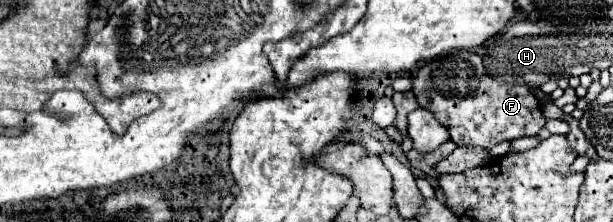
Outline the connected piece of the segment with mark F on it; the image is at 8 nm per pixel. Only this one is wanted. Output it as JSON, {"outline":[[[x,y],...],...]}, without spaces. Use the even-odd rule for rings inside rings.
{"outline":[[[455,51],[425,63],[413,79],[413,93],[419,105],[433,111],[437,121],[449,129],[455,145],[479,145],[489,149],[501,141],[537,135],[547,123],[533,95],[533,85],[497,83],[487,75],[483,59],[473,51]]]}

